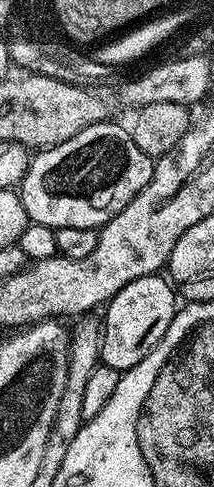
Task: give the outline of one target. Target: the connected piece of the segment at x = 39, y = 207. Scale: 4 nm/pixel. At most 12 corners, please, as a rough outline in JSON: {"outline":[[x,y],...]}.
{"outline":[[109,121],[36,152],[34,224],[99,229],[147,186],[153,158]]}

